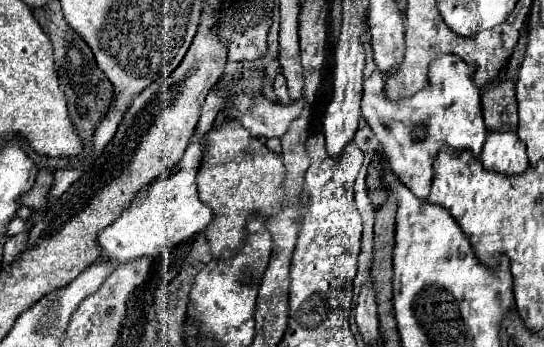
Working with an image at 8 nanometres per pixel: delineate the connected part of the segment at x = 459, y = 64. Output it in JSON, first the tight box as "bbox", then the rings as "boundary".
{"bbox":[362,54,486,200],"boundary":[[[456,54],[436,56],[428,68],[428,84],[414,96],[400,100],[390,100],[386,96],[382,72],[374,70],[368,78],[364,78],[362,116],[376,134],[392,172],[396,172],[398,180],[420,200],[424,200],[430,192],[432,162],[438,148],[448,144],[452,148],[472,150],[472,154],[478,156],[486,136],[474,68]]]}

